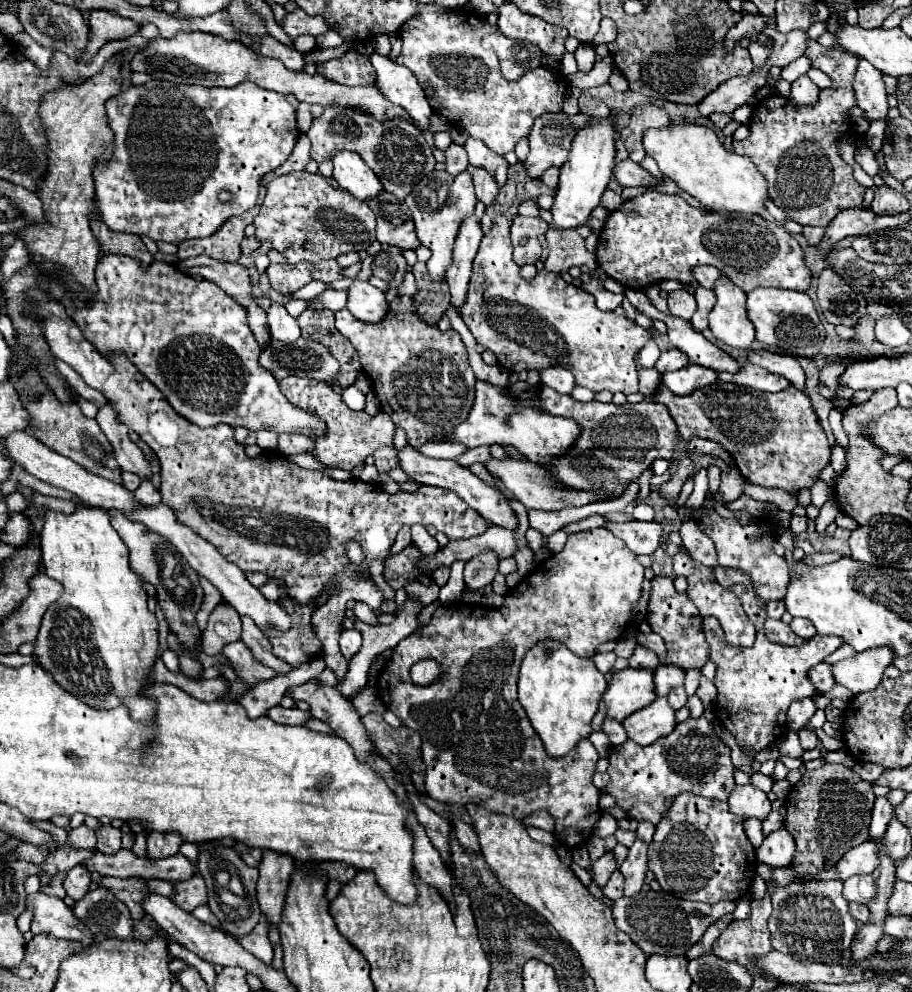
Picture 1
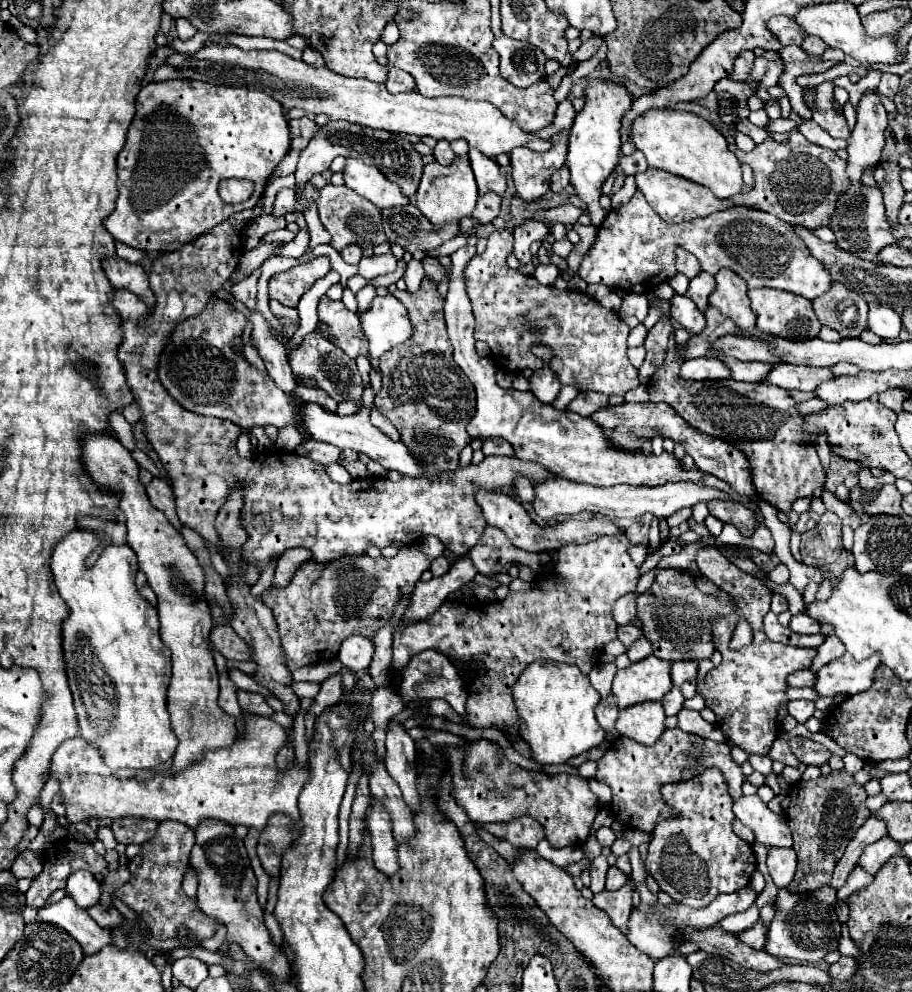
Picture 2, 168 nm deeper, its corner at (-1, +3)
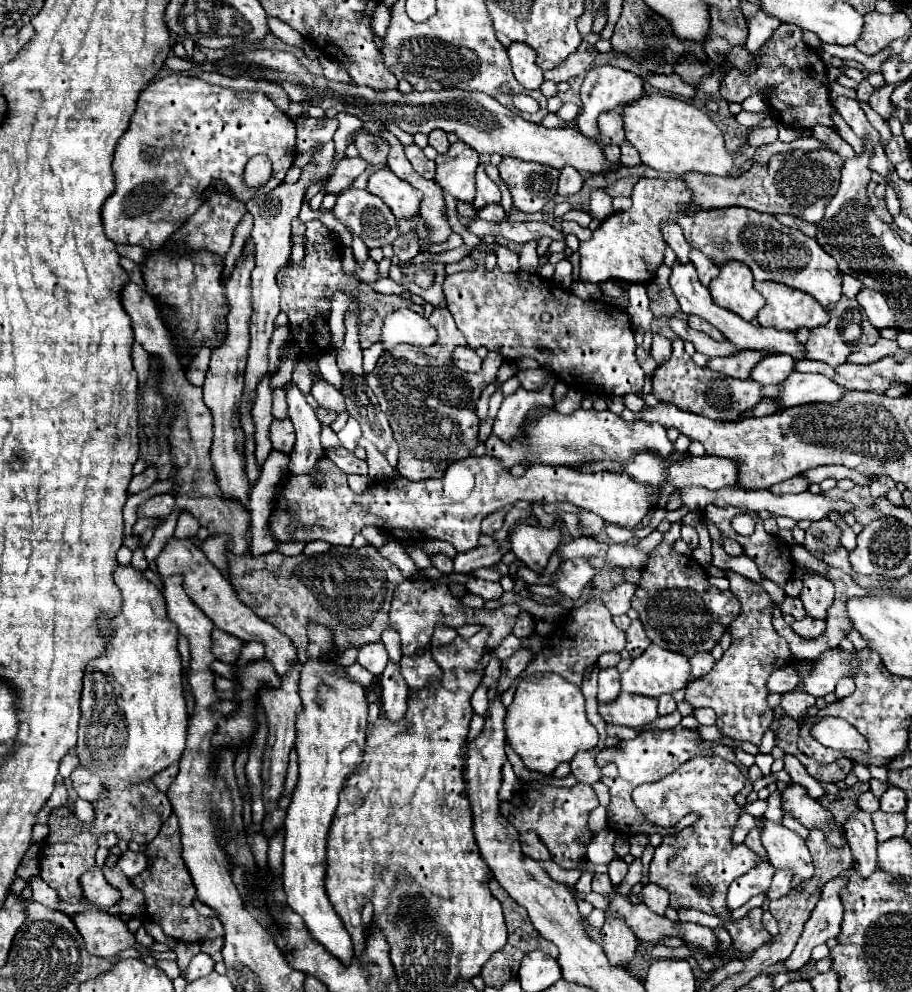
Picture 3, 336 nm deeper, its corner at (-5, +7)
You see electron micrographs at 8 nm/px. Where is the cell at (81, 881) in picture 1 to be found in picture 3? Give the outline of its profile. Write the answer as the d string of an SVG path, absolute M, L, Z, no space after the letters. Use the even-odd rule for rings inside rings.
M99 867L89 869L83 877L81 877L81 885L83 885L83 895L89 903L97 905L99 909L107 911L109 907L113 907L119 899L121 893L119 889L115 889L113 885L109 885L103 877L103 871Z

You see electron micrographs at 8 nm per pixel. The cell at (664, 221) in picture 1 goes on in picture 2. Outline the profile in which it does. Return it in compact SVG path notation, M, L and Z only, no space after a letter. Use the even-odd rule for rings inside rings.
M637 191L629 203L607 213L597 231L595 243L581 261L579 277L587 283L601 283L627 293L649 293L655 285L677 275L677 247L693 253L703 271L711 275L723 267L731 269L747 283L749 289L773 287L813 301L831 287L831 277L807 251L803 239L797 237L789 223L777 219L775 215L759 209L731 207L693 221L667 223L655 213L641 191Z

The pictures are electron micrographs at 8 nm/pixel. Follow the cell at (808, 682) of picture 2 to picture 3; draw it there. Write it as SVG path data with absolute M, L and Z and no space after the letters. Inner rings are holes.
M785 665L771 673L771 677L767 679L767 691L769 693L787 693L787 691L795 689L797 683L799 683L797 671L791 665Z

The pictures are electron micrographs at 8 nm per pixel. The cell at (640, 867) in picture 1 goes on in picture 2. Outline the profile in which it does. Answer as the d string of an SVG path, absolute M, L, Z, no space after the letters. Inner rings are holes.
M627 875L627 883L619 889L619 891L607 891L604 890L600 893L597 893L593 897L593 903L595 907L603 909L613 925L625 933L627 929L627 919L629 919L629 913L631 913L631 895L633 895L633 877Z

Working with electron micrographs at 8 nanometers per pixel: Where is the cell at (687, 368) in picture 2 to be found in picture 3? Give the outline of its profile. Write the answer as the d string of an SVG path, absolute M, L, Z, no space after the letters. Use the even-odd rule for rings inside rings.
M743 349L729 357L711 357L709 369L719 371L723 375L731 375L735 379L749 379L751 369L767 355L771 355L771 349L759 349L759 351Z

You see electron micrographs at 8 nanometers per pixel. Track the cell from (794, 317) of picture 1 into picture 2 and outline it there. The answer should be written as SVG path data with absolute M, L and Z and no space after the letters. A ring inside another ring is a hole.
M749 289L749 299L751 307L757 313L757 329L765 335L781 337L787 341L807 341L819 335L821 323L811 307L809 299L803 299L795 293L785 293L779 289Z

